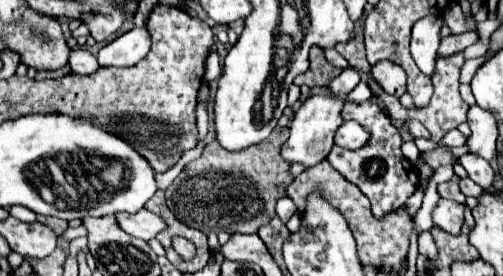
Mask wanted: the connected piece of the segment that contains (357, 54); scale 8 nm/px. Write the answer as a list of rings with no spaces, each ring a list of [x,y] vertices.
[[[353,37],[351,41],[337,45],[335,49],[351,63],[351,67],[355,67],[355,69],[359,69],[363,73],[369,73],[371,71],[371,65],[365,59],[365,49],[363,49],[363,41],[361,39]]]

